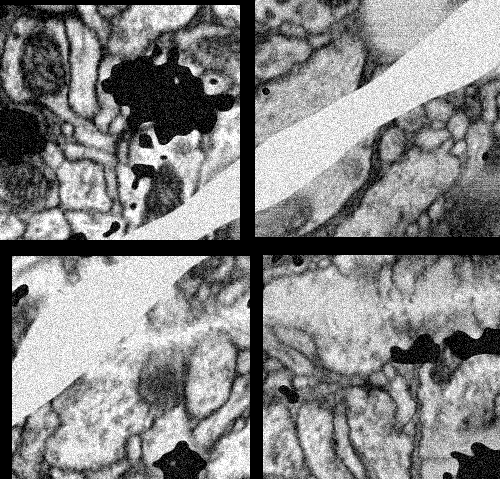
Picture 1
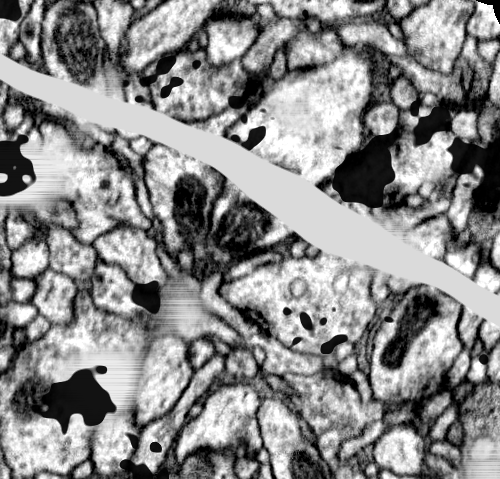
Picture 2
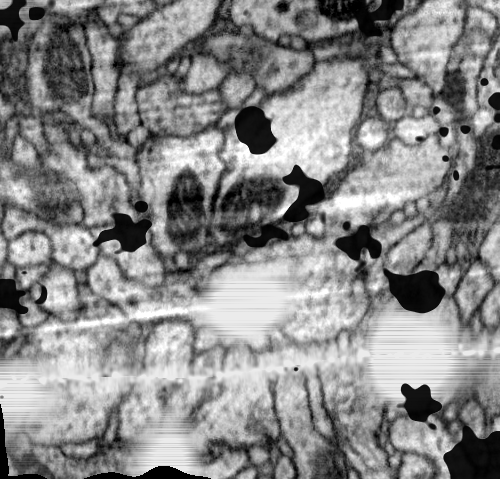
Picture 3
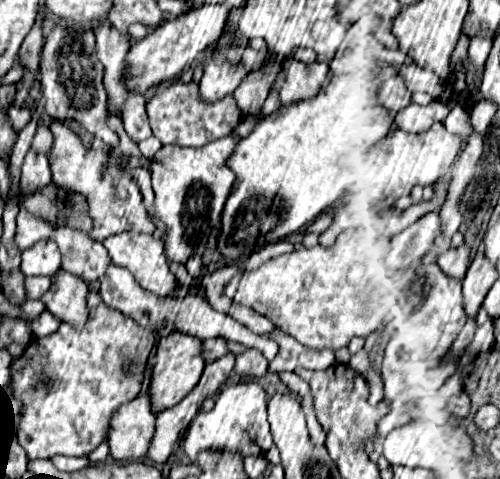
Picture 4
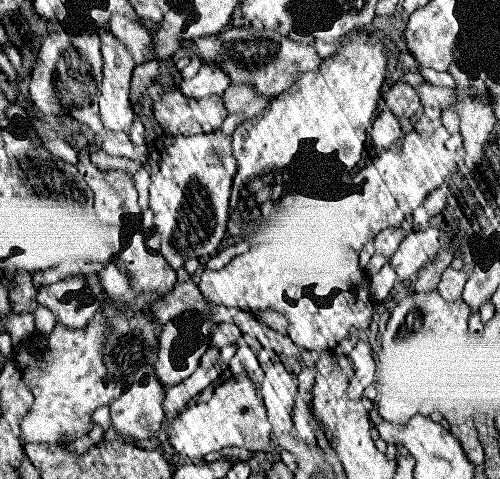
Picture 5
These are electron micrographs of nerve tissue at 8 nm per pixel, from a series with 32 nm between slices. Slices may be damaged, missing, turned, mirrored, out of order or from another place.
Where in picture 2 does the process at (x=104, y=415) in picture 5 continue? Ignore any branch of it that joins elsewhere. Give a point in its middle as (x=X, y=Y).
(x=84, y=472)

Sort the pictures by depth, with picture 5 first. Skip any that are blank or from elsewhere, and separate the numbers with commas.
5, 1, 3, 4, 2

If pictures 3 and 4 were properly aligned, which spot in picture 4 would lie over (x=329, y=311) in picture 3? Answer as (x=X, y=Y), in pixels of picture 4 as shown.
(x=341, y=322)

